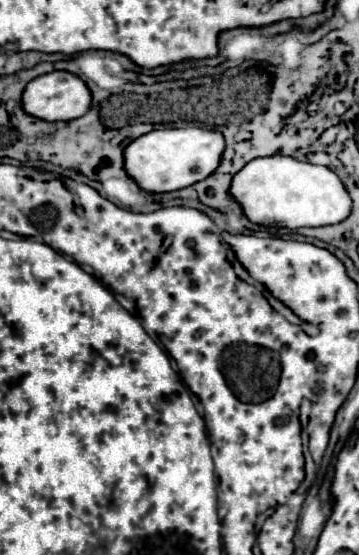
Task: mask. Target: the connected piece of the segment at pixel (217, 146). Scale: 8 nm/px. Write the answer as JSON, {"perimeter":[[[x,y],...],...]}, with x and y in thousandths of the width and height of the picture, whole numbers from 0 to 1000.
{"perimeter":[[[554,227],[460,231],[398,241],[348,267],[354,314],[409,346],[476,346],[521,339],[593,314],[627,274],[627,249],[616,238],[571,234]]]}

